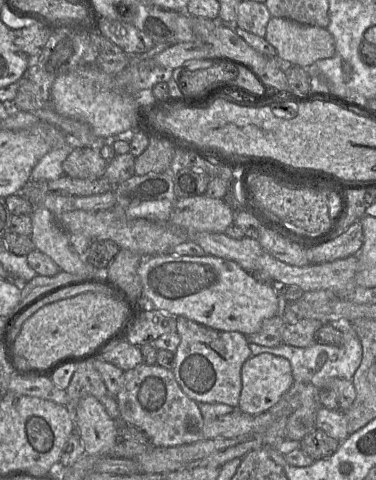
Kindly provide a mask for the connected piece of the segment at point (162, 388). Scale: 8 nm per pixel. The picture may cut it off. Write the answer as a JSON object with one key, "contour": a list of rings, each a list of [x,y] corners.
{"contour":[[[142,363],[125,371],[116,400],[123,423],[142,430],[155,447],[174,447],[204,439],[204,418],[198,403],[182,391],[172,370]]]}

